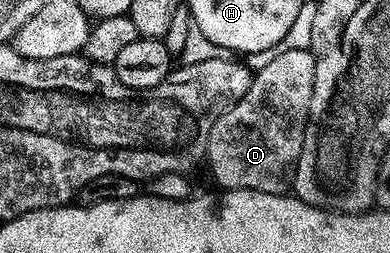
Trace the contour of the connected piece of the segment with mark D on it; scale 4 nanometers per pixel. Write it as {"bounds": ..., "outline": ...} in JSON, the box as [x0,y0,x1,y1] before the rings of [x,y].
{"bounds":[205,48,316,196],"outline":[[[297,48],[296,50],[288,50],[286,54],[275,58],[268,66],[260,69],[259,72],[253,73],[250,81],[250,89],[244,94],[244,98],[240,98],[227,112],[216,122],[216,126],[212,126],[212,134],[208,138],[208,146],[206,147],[205,163],[210,163],[210,172],[214,175],[214,180],[219,184],[219,189],[229,190],[260,190],[264,194],[276,194],[281,196],[291,191],[294,182],[294,171],[298,165],[300,158],[300,150],[304,142],[304,134],[306,133],[306,123],[310,121],[310,107],[312,106],[312,94],[314,93],[314,79],[316,78],[316,62],[314,61],[313,52]]]}

